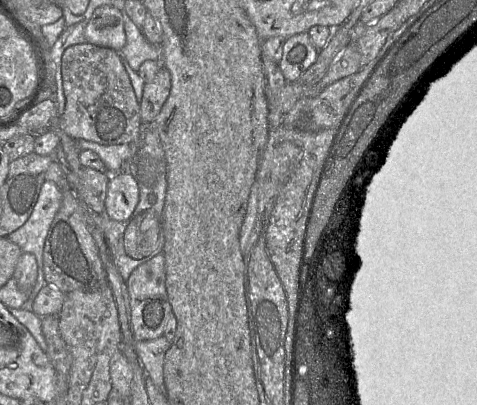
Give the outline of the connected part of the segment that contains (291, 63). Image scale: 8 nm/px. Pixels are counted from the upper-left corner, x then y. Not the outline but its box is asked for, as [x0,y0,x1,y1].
[279,32,319,82]

